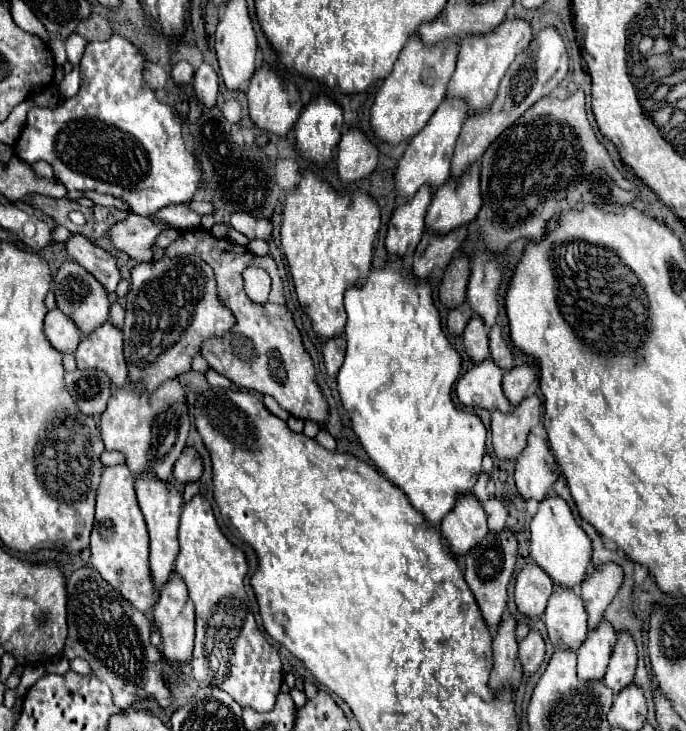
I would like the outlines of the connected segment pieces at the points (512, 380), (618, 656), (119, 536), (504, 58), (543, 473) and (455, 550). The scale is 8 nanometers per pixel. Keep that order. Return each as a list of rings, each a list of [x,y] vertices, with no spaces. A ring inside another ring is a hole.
[[[530,362],[522,364],[522,366],[514,366],[510,372],[504,374],[502,386],[504,386],[504,394],[508,396],[512,406],[516,406],[516,404],[520,404],[520,400],[524,400],[526,388],[534,382],[534,378],[536,378],[536,368]]]
[[[620,632],[610,664],[604,674],[604,682],[608,684],[608,688],[618,692],[620,688],[632,684],[634,670],[636,670],[636,642],[628,632]]]
[[[126,464],[106,466],[96,496],[96,522],[90,534],[90,562],[134,608],[148,612],[156,600],[156,586],[150,574],[148,554],[150,538],[144,522],[144,514],[134,494],[134,474]]]
[[[516,16],[506,18],[498,28],[494,28],[488,34],[464,36],[462,44],[460,44],[456,70],[454,70],[454,76],[450,78],[450,84],[448,84],[448,96],[450,98],[464,98],[468,102],[470,114],[488,108],[488,104],[492,104],[492,100],[496,98],[498,84],[504,78],[504,72],[508,70],[512,60],[520,52],[524,52],[524,48],[528,46],[528,40],[532,40],[530,22],[524,18],[516,18]]]
[[[536,434],[528,436],[526,448],[516,458],[514,480],[524,500],[542,500],[558,480],[558,462],[546,440]]]
[[[472,492],[466,496],[458,494],[454,508],[440,524],[440,532],[454,556],[464,556],[472,544],[478,544],[486,536],[486,512]]]

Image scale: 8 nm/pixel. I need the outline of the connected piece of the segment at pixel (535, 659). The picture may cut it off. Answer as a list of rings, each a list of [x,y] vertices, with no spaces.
[[[530,630],[530,634],[520,642],[520,662],[524,666],[524,674],[534,674],[544,660],[546,642],[540,632]]]

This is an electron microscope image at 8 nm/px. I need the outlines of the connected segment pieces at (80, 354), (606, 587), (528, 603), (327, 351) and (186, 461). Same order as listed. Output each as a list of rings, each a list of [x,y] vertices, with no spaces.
[[[108,318],[96,332],[82,338],[76,350],[78,368],[100,368],[112,380],[114,388],[128,382],[128,368],[124,360],[124,334]]]
[[[602,564],[600,568],[594,568],[582,584],[582,600],[586,604],[588,612],[588,628],[596,628],[604,616],[606,606],[612,602],[616,596],[620,584],[624,580],[624,572],[618,564]]]
[[[534,562],[526,564],[516,576],[516,604],[518,612],[534,618],[546,608],[548,596],[552,594],[552,578]]]
[[[336,336],[336,338],[330,338],[330,340],[324,342],[322,356],[324,356],[324,362],[326,362],[328,376],[336,376],[338,374],[338,370],[342,366],[342,360],[344,360],[344,354],[346,354],[344,336]]]
[[[192,446],[184,448],[184,452],[180,454],[180,458],[174,464],[174,476],[180,482],[194,482],[194,480],[198,480],[202,476],[202,470],[204,470],[202,458],[200,458],[200,454]]]

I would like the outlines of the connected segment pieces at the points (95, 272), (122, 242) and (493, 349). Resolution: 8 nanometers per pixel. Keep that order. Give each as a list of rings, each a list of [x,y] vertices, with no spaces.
[[[74,234],[66,242],[66,250],[70,258],[76,260],[80,266],[84,266],[110,294],[116,292],[116,286],[120,282],[120,268],[116,256],[92,244],[86,236],[80,234]]]
[[[130,212],[124,222],[118,222],[110,228],[110,240],[118,250],[124,250],[128,256],[136,258],[138,262],[152,260],[152,238],[160,232],[172,228],[168,222],[160,222]]]
[[[494,324],[490,330],[490,356],[500,364],[500,368],[510,370],[514,366],[514,348],[502,336],[502,326]]]

